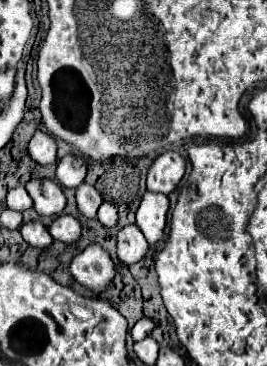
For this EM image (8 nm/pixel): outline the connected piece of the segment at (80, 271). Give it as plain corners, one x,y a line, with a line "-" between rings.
88,245
70,263
72,277
94,293
104,293
114,279
114,261
100,245

